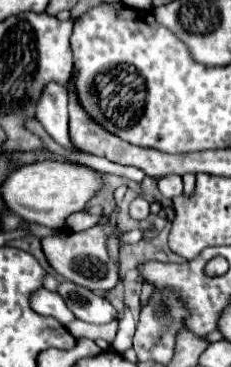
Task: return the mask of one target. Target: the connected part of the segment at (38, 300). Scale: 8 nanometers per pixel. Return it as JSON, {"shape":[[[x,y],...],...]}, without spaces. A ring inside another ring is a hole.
{"shape":[[[39,289],[37,293],[33,293],[31,297],[31,307],[41,313],[41,315],[53,315],[55,319],[59,319],[63,325],[75,321],[75,315],[67,309],[65,301],[59,297],[59,293],[47,291],[47,289]]]}

